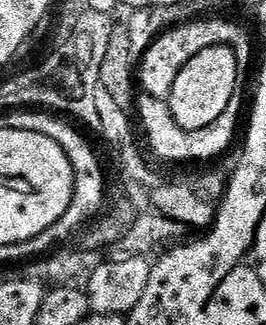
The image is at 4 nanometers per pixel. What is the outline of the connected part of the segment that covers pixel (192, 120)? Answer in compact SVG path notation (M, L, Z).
M215 46L198 52L174 80L174 88L166 99L166 106L172 111L174 120L184 130L198 130L214 123L222 116L232 98L237 97L236 58L228 46Z

